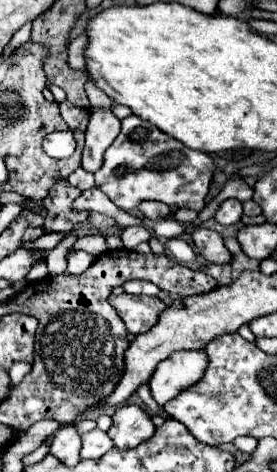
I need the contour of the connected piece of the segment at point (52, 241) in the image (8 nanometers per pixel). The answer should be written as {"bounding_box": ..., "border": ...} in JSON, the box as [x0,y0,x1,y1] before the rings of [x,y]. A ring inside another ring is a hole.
{"bounding_box":[22,232,75,254],"border":[[[75,232],[46,234],[34,241],[24,242],[22,246],[25,247],[26,249],[40,248],[45,250],[49,254],[49,252],[52,249],[54,249],[62,239],[64,239],[65,237],[69,236],[72,233]]]}

